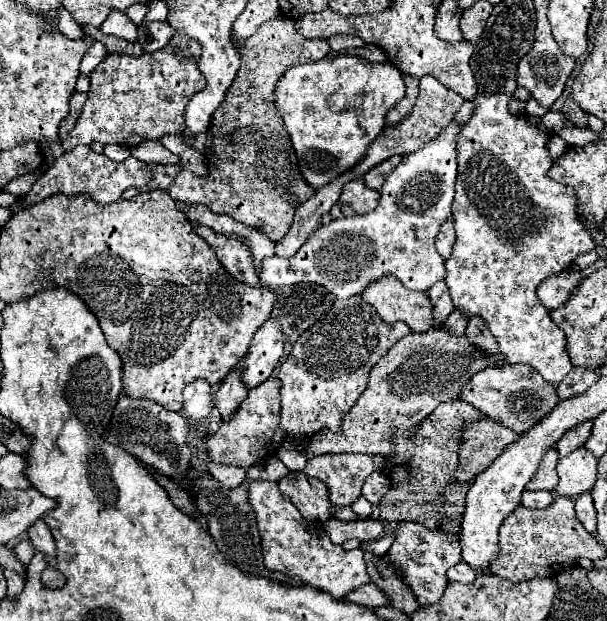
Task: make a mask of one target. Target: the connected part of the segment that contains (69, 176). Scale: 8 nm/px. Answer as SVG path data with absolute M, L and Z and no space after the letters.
M78 145L72 151L64 153L62 157L54 159L52 167L42 173L42 177L36 181L32 191L24 195L26 203L38 203L54 193L66 193L66 195L78 195L78 193L88 193L94 201L98 203L112 203L120 199L122 191L128 187L138 187L140 191L150 191L150 189L168 189L174 177L182 171L182 165L156 165L156 163L142 163L136 157L128 157L122 163L116 163L108 159L106 155L98 155L90 149L90 145Z

